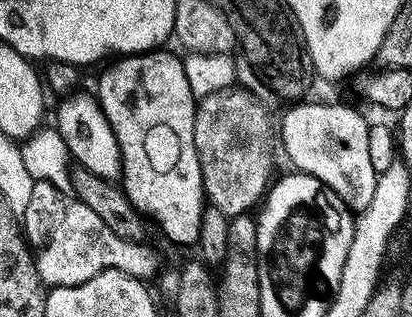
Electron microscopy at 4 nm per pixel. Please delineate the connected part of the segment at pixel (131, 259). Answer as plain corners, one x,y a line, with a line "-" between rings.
76,198
69,205
57,235
35,255
38,275
44,286
80,285
87,277
95,277
106,269
119,269
125,275
148,279
159,269
159,257
142,241
127,241
118,236
100,215

